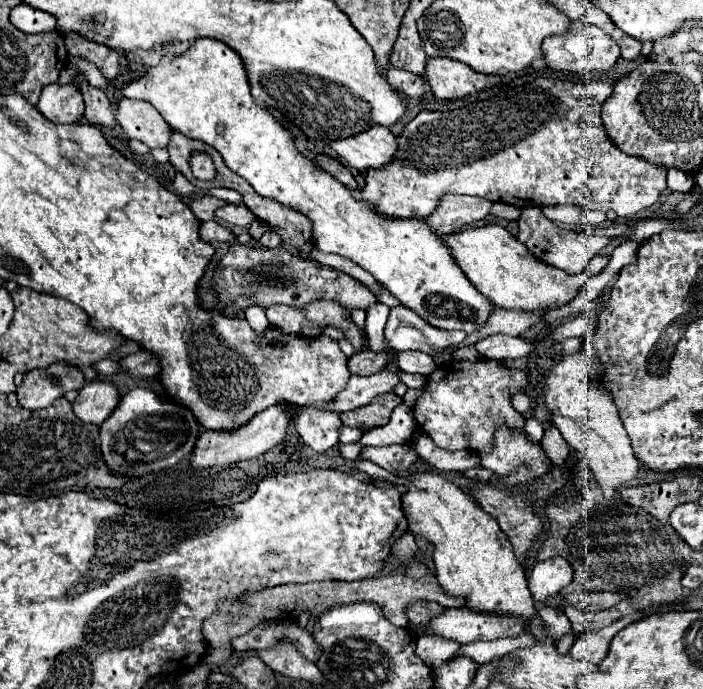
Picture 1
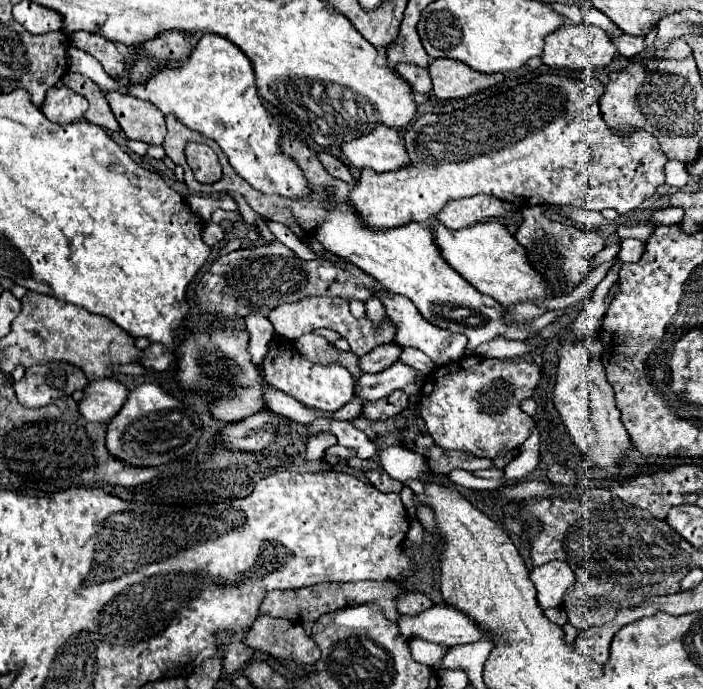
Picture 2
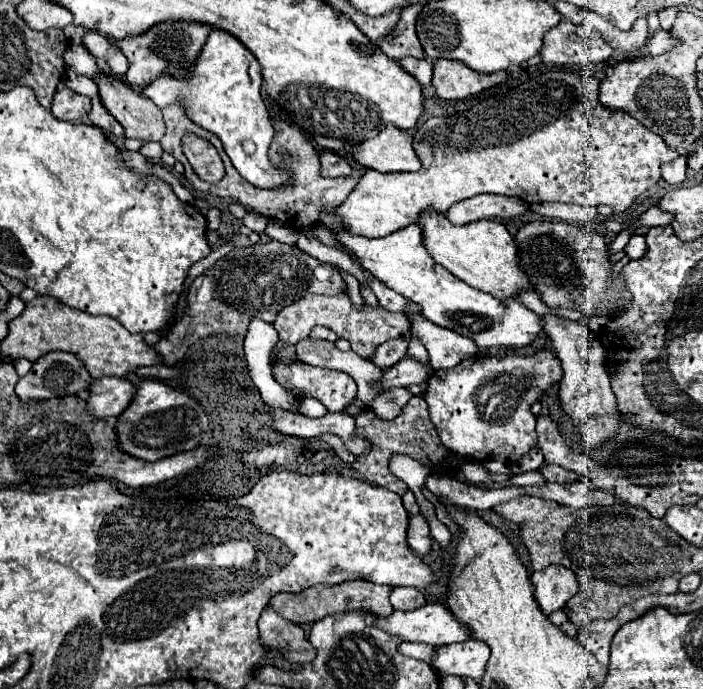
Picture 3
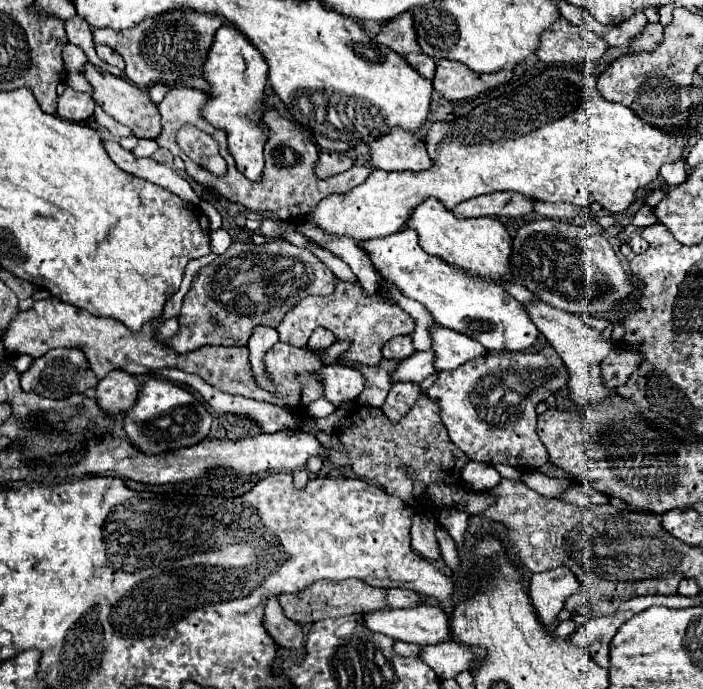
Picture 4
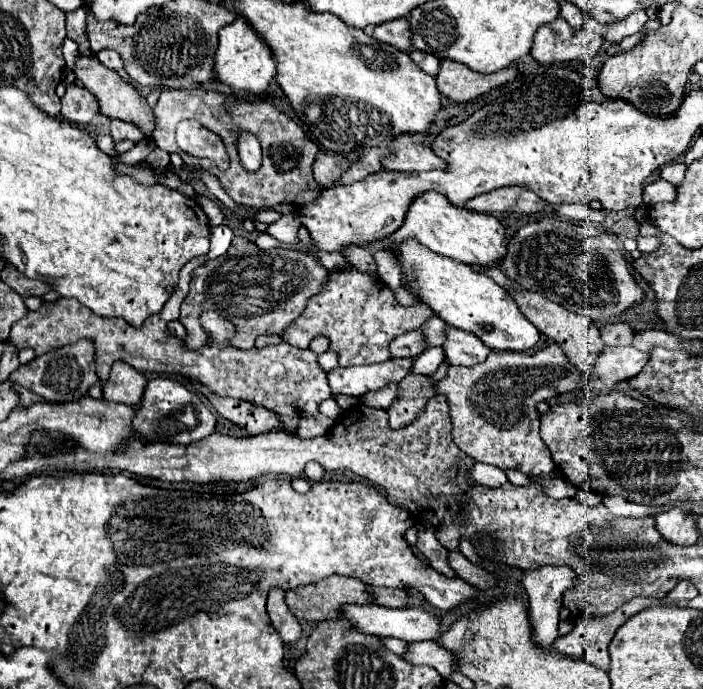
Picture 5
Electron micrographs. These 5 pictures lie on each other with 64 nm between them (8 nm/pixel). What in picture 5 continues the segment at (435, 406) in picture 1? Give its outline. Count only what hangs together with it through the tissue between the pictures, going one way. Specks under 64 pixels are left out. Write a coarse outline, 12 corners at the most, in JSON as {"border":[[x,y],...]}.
{"border":[[560,344],[450,368],[456,446],[552,480],[536,404],[586,388]]}

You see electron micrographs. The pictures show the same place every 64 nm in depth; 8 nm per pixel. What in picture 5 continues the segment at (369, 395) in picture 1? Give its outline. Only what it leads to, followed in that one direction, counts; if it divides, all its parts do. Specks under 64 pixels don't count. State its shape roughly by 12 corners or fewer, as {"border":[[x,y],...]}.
{"border":[[442,346],[414,358],[414,374],[434,374],[442,364]]}

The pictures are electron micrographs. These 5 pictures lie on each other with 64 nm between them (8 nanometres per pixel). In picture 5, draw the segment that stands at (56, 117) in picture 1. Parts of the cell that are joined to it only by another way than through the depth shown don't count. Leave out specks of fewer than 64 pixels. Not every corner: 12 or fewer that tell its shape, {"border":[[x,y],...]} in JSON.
{"border":[[76,84],[66,86],[62,116],[88,124],[98,112],[98,98]]}

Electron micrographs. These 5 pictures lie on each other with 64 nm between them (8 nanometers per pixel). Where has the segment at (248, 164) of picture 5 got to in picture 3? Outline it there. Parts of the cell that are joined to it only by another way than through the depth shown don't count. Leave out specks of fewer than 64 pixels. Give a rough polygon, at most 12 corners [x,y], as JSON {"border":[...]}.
{"border":[[214,30],[188,78],[142,90],[222,140],[242,178],[290,184],[268,160],[262,66]]}

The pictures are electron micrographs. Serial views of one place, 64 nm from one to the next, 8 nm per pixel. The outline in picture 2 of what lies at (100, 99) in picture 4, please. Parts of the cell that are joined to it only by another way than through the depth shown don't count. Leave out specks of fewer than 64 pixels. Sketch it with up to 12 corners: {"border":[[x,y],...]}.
{"border":[[106,90],[130,140],[162,144],[164,114],[146,100]]}

